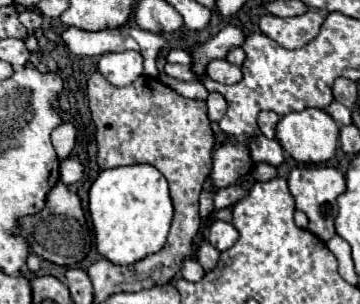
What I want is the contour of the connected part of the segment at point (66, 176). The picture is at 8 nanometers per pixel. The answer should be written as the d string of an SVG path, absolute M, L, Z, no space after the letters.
M67 158L61 162L61 182L63 184L73 184L81 180L83 176L83 164L75 158Z

